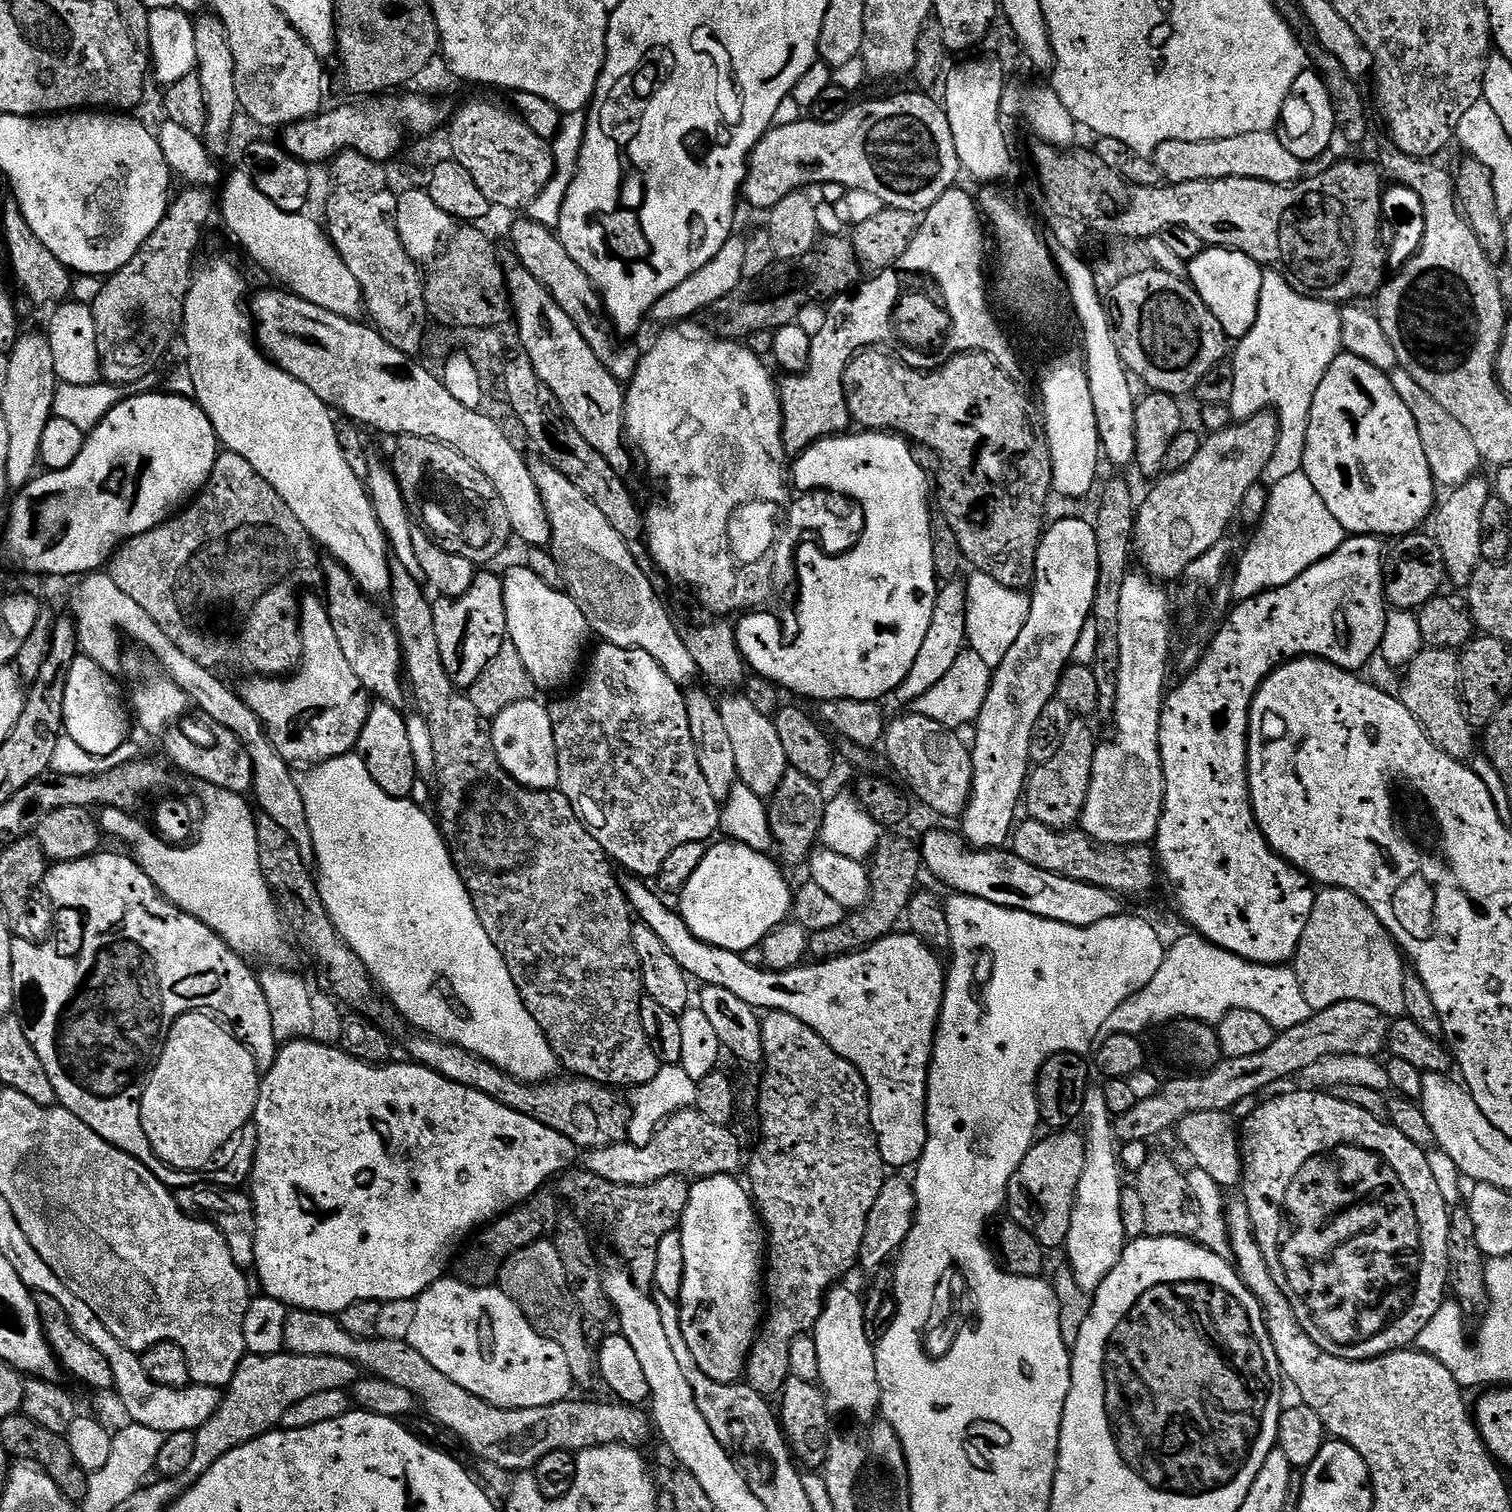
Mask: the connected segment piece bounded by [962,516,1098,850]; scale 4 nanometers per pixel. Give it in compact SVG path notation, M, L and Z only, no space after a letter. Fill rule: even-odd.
M1068 516L1065 520L1056 520L1047 525L1044 529L1043 536L1040 537L1040 545L1038 546L1038 558L1036 559L1036 578L1032 582L1030 589L1030 599L1028 602L1028 617L1026 618L1026 626L1022 626L1022 634L1018 634L1018 639L1014 641L1014 646L1010 646L1010 650L1006 650L1006 658L1002 658L1002 662L994 669L992 673L992 685L986 694L986 702L980 711L980 717L975 720L977 726L977 741L971 748L972 753L972 796L968 800L968 807L962 813L962 821L964 820L964 829L962 835L973 849L976 850L1000 850L1009 843L1010 837L1014 831L1014 825L1017 823L1016 811L1021 811L1022 801L1026 796L1026 785L1030 775L1030 765L1032 764L1030 756L1030 742L1032 731L1035 730L1036 723L1042 715L1042 710L1046 704L1056 699L1056 687L1060 681L1061 674L1069 664L1073 663L1072 655L1078 646L1078 638L1082 638L1082 630L1090 622L1092 607L1094 606L1094 590L1098 590L1098 538L1096 537L1096 529L1091 523L1088 524L1084 520L1079 520L1076 516Z

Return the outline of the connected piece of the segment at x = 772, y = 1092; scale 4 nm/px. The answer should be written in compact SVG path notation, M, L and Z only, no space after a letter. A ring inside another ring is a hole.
M769 1011L763 1017L760 1029L762 1030L762 1046L764 1047L764 1063L762 1071L764 1077L760 1080L760 1145L752 1156L752 1161L747 1161L746 1172L752 1179L750 1183L750 1195L758 1209L758 1215L766 1229L766 1315L763 1317L759 1332L756 1333L756 1341L752 1343L752 1349L748 1355L748 1365L744 1368L746 1383L758 1394L765 1398L779 1397L784 1389L784 1384L792 1375L790 1370L790 1345L794 1338L809 1335L815 1329L818 1318L824 1312L824 1297L828 1295L833 1286L839 1285L840 1280L853 1267L857 1267L860 1251L862 1250L862 1238L866 1234L866 1222L870 1218L870 1210L874 1210L874 1202L882 1190L886 1179L886 1165L882 1154L878 1150L876 1131L870 1118L870 1098L868 1087L862 1078L862 1074L846 1058L842 1058L837 1052L823 1040L817 1032L810 1030L806 1022L798 1022L785 1012Z

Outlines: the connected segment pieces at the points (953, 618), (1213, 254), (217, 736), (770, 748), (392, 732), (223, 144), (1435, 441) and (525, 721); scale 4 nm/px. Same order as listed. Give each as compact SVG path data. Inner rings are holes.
M947 581L938 591L931 618L930 628L926 632L926 639L918 650L918 657L914 660L910 673L896 689L894 696L904 706L910 706L914 701L926 694L954 666L958 654L966 646L966 602L968 601L967 585L963 581Z
M1207 247L1197 258L1187 263L1189 283L1207 308L1221 323L1230 340L1239 340L1253 328L1257 320L1264 269L1249 255L1229 248Z
M188 714L177 720L164 733L162 743L164 743L165 754L163 755L167 763L173 769L181 768L186 775L200 780L201 785L209 784L227 792L251 793L254 762L250 762L250 754L238 738L238 734L230 734L230 730L218 726L213 720L192 715Z
M728 694L719 701L722 723L730 733L730 743L734 745L734 766L739 783L750 786L754 794L771 798L782 786L784 776L790 770L786 750L778 738L776 721L762 714L743 694Z
M373 703L368 709L368 721L358 738L355 751L362 758L362 762L366 762L366 770L370 770L370 778L374 778L374 782L378 782L378 786L382 786L382 790L386 790L386 794L399 800L407 800L413 795L411 792L416 788L418 773L414 762L414 750L410 747L408 722L405 713L402 714L400 711L401 709L395 704Z
M204 14L195 21L194 50L196 51L196 66L202 82L202 94L206 98L208 121L203 134L203 141L208 145L208 151L213 157L220 158L227 153L230 132L237 123L238 90L234 82L234 54L228 45L228 35L224 29L224 21L215 14Z
M1395 367L1390 373L1394 390L1398 390L1398 398L1406 402L1410 414L1414 414L1414 422L1418 422L1418 434L1422 437L1422 450L1426 450L1426 462L1430 462L1432 477L1436 479L1441 489L1451 490L1462 486L1472 476L1481 471L1482 461L1478 454L1478 446L1474 446L1474 438L1462 422L1456 421L1452 415L1446 414L1446 409L1438 406L1414 378L1402 367Z
M533 698L514 702L514 706L506 706L502 714L491 721L492 741L498 754L500 765L523 788L532 788L536 792L550 792L559 785L558 758L554 746L554 730L552 719L545 705L539 704L539 699Z

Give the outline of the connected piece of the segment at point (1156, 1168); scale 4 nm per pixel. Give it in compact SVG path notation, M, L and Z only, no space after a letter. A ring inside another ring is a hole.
M1153 1151L1146 1158L1146 1166L1142 1166L1142 1170L1135 1173L1134 1187L1146 1209L1147 1235L1179 1240L1195 1237L1200 1229L1200 1210L1188 1188L1185 1169L1180 1169L1170 1157Z

